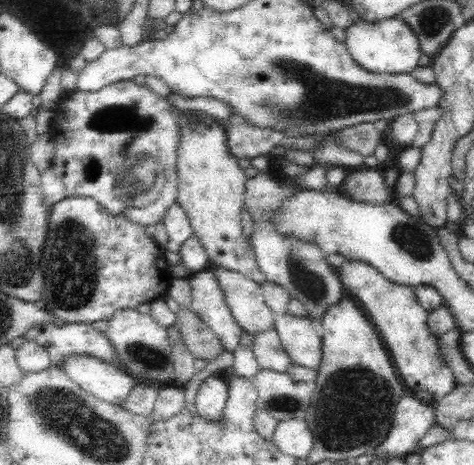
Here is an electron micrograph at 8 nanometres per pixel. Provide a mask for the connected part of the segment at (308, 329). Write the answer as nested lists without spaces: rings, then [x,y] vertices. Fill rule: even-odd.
[[[286,312],[275,316],[275,331],[292,362],[318,370],[322,360],[322,337],[315,321]]]

